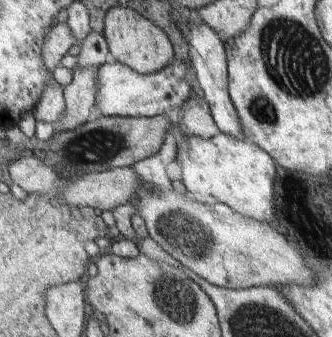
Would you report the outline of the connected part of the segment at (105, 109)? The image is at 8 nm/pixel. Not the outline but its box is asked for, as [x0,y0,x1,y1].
[95,59,192,117]

